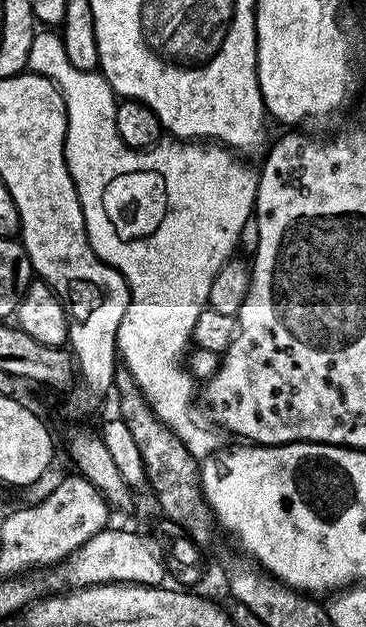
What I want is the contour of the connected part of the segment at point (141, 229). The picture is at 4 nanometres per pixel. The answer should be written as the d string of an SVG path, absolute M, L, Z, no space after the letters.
M48 28L41 31L41 34L40 31L33 33L27 69L49 78L64 97L68 117L64 159L82 204L88 239L96 255L126 280L132 297L126 316L122 316L122 324L118 324L116 348L119 361L140 386L142 396L156 414L156 419L174 431L193 458L203 460L217 449L217 431L203 421L200 423L192 411L194 379L188 372L186 351L192 342L194 324L208 306L210 284L214 284L214 276L218 276L224 263L233 257L232 249L244 225L247 222L249 225L253 217L257 171L251 170L243 157L219 144L201 144L196 140L161 140L147 150L136 150L126 145L122 136L118 136L116 127L118 95L112 91L103 74L99 69L74 68L66 56L63 37Z

